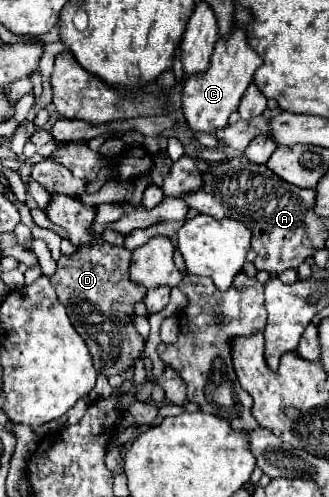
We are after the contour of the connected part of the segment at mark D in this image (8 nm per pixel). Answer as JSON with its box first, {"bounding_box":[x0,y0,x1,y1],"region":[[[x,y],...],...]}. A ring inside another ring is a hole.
{"bounding_box":[49,243,147,377],"region":[[[109,243],[77,247],[75,253],[59,257],[57,271],[49,277],[59,301],[67,307],[73,327],[85,339],[97,371],[107,377],[131,367],[145,345],[145,339],[133,327],[133,307],[145,299],[147,289],[131,283],[131,255],[129,249]]]}

